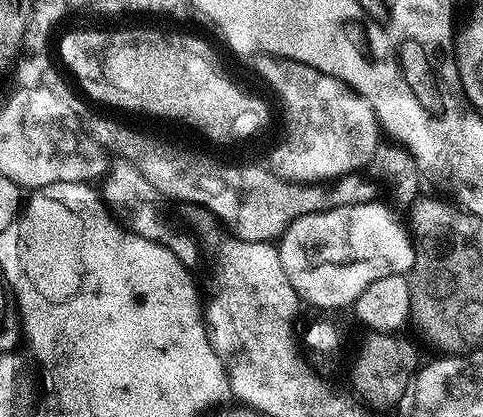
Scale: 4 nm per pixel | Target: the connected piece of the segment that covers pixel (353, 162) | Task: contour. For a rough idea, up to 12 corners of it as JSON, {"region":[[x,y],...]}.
{"region":[[259,60],[285,96],[276,179],[359,173],[379,117],[322,69]]}

